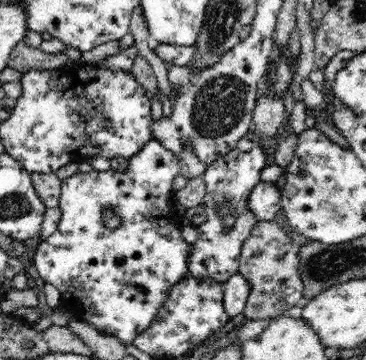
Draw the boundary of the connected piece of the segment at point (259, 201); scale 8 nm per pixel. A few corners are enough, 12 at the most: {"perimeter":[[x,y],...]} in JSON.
{"perimeter":[[258,182],[250,192],[248,211],[272,221],[282,210],[275,184]]}

